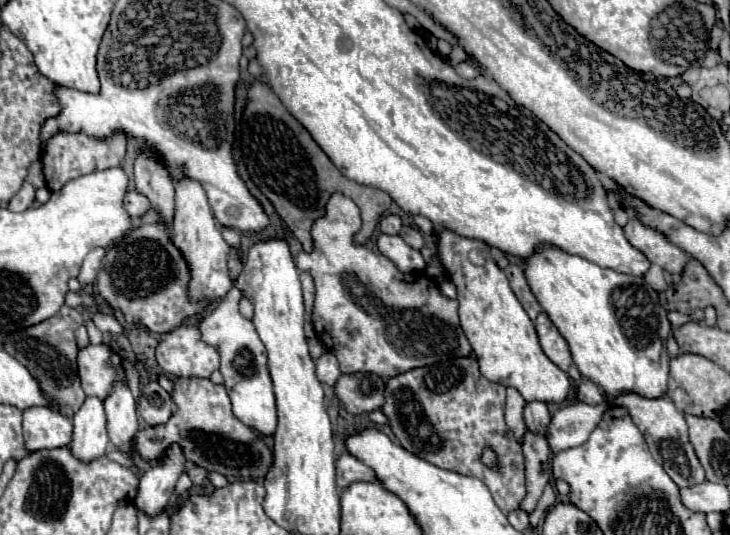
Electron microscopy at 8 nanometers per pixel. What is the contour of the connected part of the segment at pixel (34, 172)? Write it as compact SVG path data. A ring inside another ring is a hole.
M36 159L36 161L32 163L32 167L30 167L28 175L26 175L26 181L28 181L28 183L32 183L36 189L46 187L46 181L44 181L44 171L42 171L42 161L40 161L40 159Z

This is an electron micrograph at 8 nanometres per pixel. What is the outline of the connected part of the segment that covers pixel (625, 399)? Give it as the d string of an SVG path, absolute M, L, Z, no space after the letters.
M630 391L630 393L620 393L614 399L608 399L608 403L624 407L628 411L628 415L634 419L634 425L642 431L652 457L658 463L662 461L664 471L672 477L672 481L678 487L688 487L688 485L706 481L704 469L702 469L702 465L688 441L688 427L686 427L684 415L674 407L674 403L666 395L656 397L656 399L648 399L648 397L642 397L642 395Z

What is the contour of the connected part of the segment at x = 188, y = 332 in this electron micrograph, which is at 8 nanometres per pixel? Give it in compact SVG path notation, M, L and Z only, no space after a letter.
M180 325L166 333L156 347L156 359L162 371L174 377L210 377L220 367L216 347L202 341L196 325Z

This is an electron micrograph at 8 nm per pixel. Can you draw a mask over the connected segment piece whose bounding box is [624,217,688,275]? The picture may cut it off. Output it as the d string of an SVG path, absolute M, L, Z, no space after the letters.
M630 217L624 227L624 235L632 247L642 251L650 263L660 265L670 275L680 275L682 267L688 263L688 255L672 245L662 233L642 225L636 217Z

